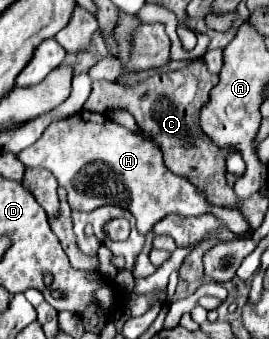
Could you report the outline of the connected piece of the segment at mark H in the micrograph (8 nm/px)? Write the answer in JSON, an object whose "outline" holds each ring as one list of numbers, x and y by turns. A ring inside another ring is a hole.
{"outline":[[80,111,62,121,54,121,42,133,42,137,28,149,24,149,18,159,26,167,44,167,56,179,58,185,66,189,66,201,72,211,94,211,102,205,118,205,128,209,136,219,136,229,140,235,152,231,152,227,170,213,178,215,202,215,212,213,224,221,232,233,248,233,250,223,236,207,216,207,206,199,196,185,186,177,174,175,164,167,160,147,154,141,136,137,136,133,126,127,108,121,102,113]]}

